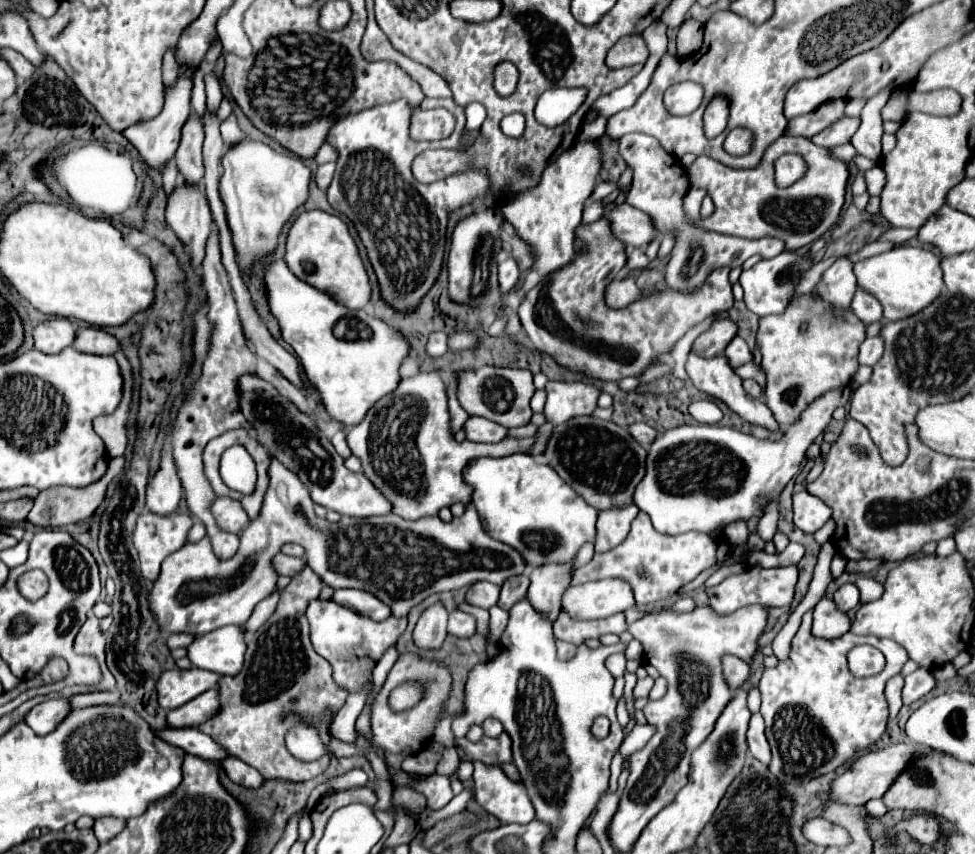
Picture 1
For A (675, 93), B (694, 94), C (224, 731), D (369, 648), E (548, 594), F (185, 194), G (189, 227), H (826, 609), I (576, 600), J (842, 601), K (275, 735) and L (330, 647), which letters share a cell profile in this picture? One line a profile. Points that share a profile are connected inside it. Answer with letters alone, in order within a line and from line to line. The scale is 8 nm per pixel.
A B
C K
D L
E
F G
H
I
J

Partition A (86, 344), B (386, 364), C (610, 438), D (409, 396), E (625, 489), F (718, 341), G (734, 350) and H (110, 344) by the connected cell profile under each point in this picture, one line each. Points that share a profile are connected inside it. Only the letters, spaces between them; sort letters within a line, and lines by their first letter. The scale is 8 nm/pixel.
A H
B
C E
D
F
G

